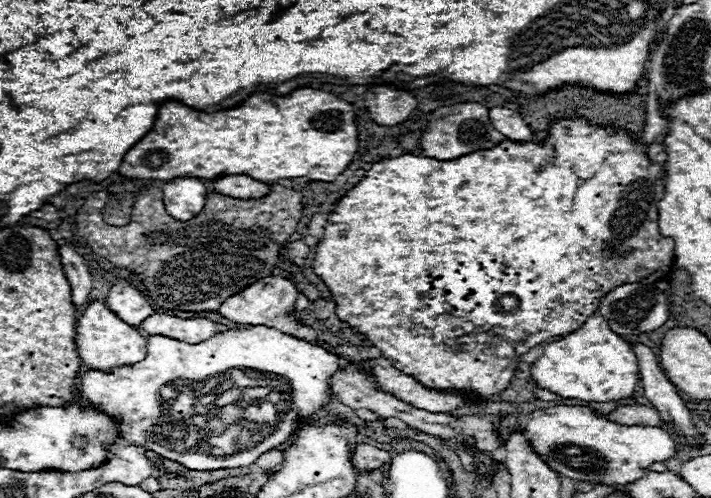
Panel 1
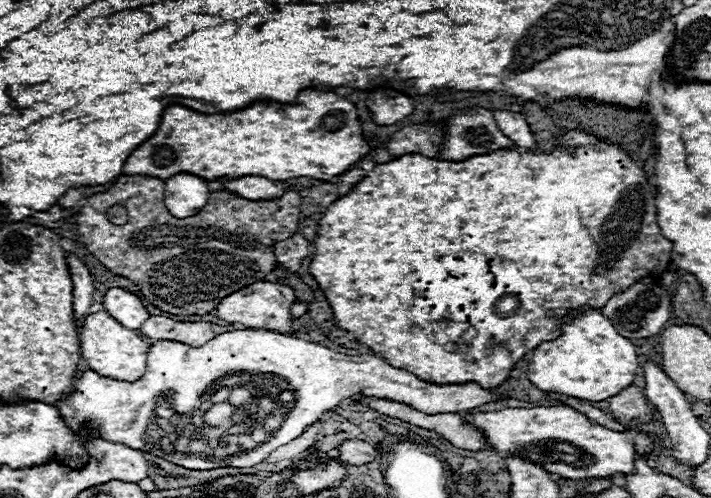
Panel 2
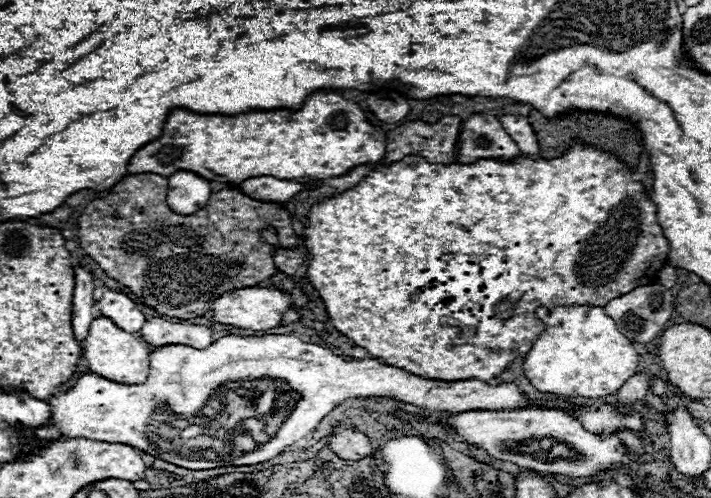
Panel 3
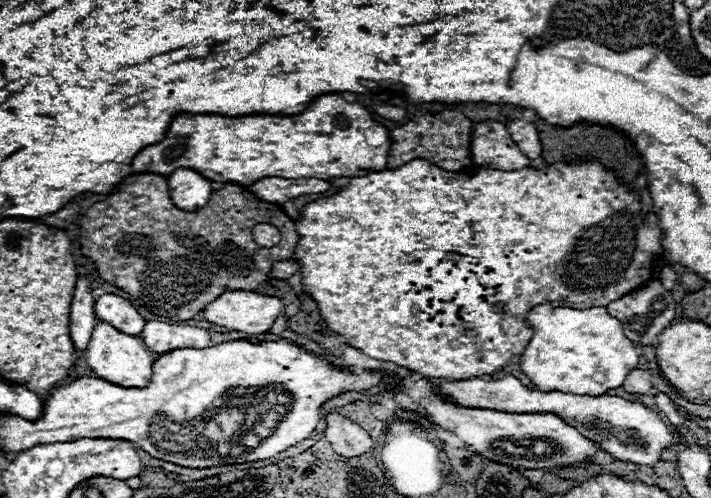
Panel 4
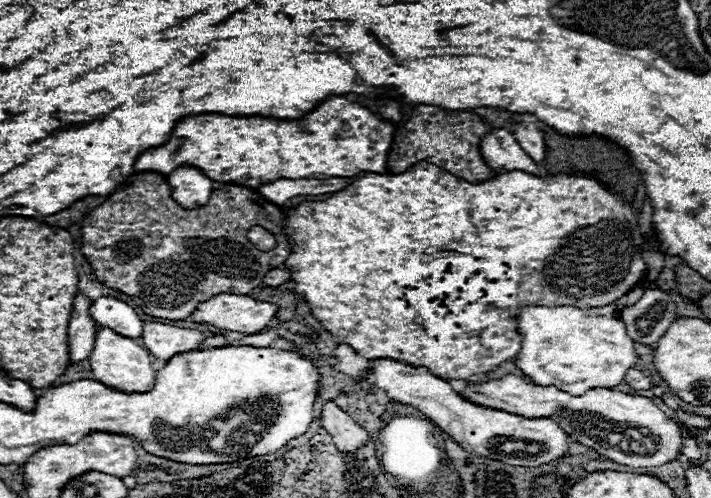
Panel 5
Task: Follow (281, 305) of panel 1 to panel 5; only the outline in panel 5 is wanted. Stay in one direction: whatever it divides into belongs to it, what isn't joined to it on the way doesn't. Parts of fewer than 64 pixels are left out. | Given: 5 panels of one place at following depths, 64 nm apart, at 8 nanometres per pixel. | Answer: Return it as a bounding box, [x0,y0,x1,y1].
[190,294,278,334]

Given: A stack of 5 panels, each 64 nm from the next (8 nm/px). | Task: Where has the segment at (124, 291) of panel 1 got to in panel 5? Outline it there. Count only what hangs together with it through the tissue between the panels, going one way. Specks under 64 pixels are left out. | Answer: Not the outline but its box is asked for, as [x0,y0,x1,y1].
[90,296,144,338]

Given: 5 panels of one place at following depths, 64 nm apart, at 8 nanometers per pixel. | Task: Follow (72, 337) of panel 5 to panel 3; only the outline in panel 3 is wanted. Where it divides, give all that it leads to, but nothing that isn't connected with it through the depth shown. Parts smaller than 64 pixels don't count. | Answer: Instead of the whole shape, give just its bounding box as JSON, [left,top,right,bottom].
[72,266,94,342]

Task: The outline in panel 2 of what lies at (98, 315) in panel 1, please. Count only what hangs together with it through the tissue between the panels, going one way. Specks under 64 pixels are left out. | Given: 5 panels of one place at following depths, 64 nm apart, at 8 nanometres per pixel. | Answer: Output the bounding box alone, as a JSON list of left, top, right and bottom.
[78,310,148,380]

